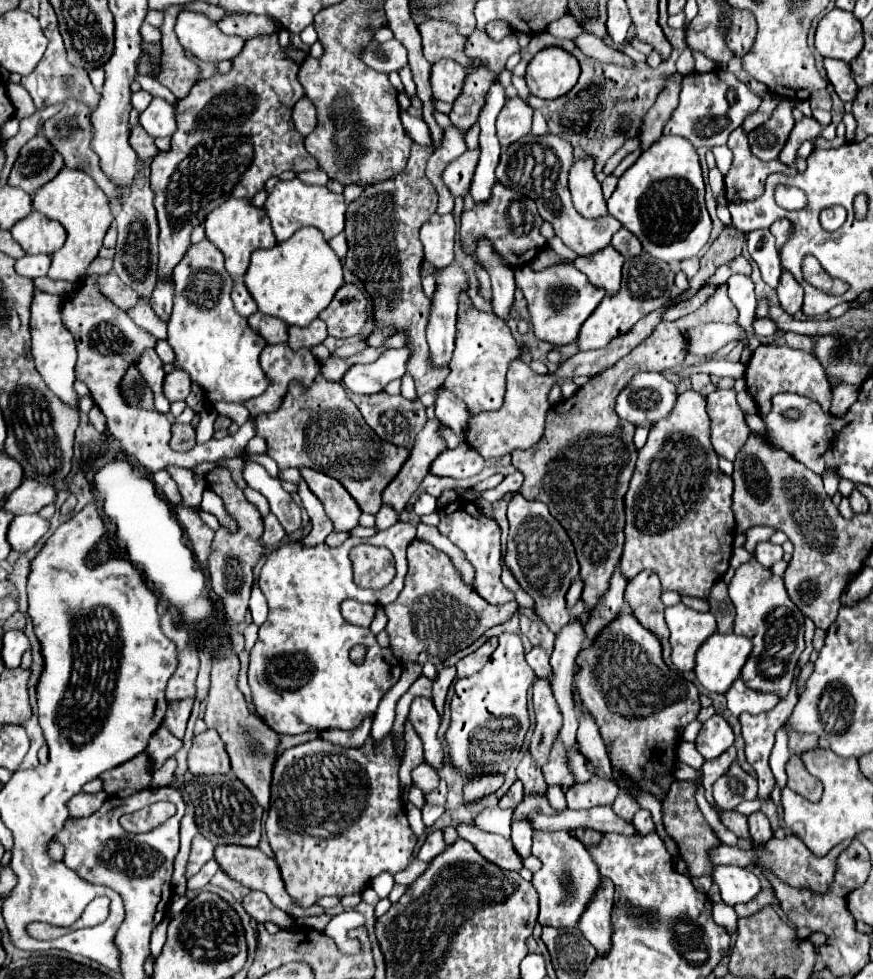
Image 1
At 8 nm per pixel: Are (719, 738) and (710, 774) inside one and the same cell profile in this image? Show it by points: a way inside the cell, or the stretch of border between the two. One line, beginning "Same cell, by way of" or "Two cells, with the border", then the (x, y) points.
Two cells, with the border (706, 761), (711, 761), (715, 758), (718, 758), (719, 756), (721, 756), (721, 754), (723, 754), (723, 752), (726, 752), (733, 745)

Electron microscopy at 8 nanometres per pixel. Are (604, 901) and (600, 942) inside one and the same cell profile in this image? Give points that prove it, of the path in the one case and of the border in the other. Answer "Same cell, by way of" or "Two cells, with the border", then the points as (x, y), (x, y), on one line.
Same cell, by way of (605, 922)

